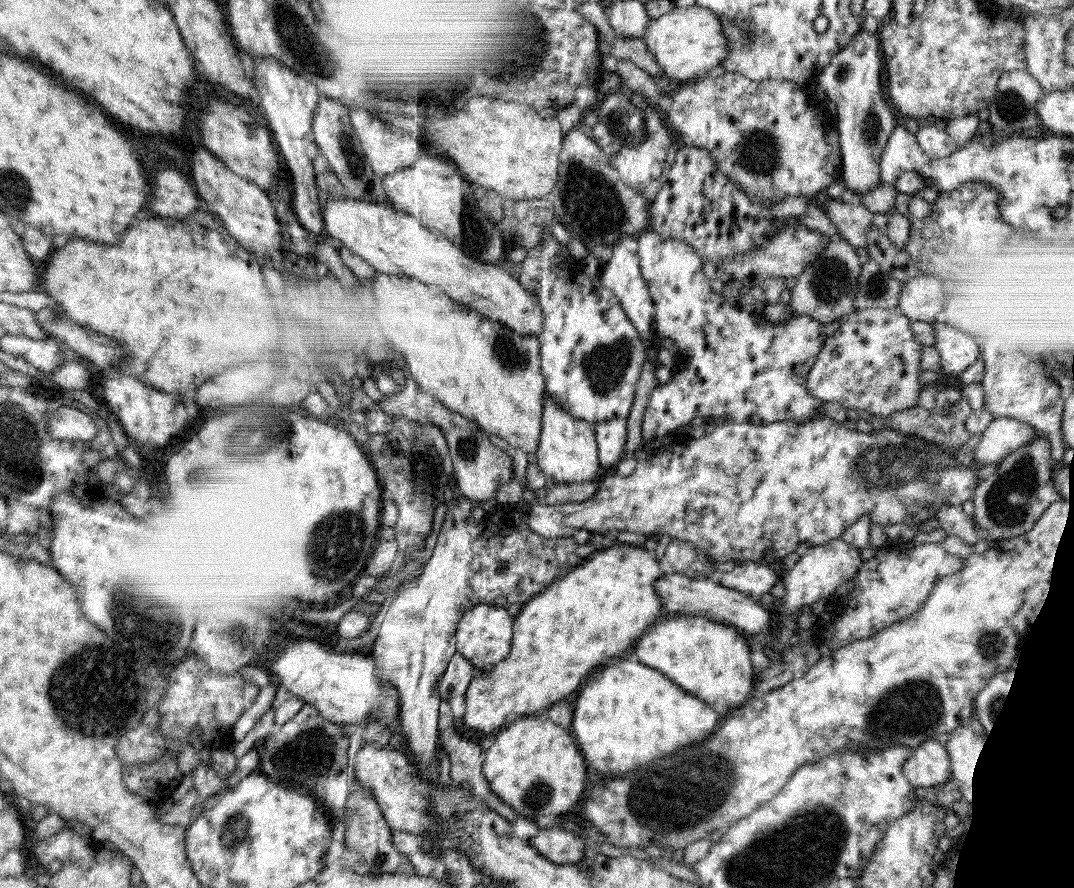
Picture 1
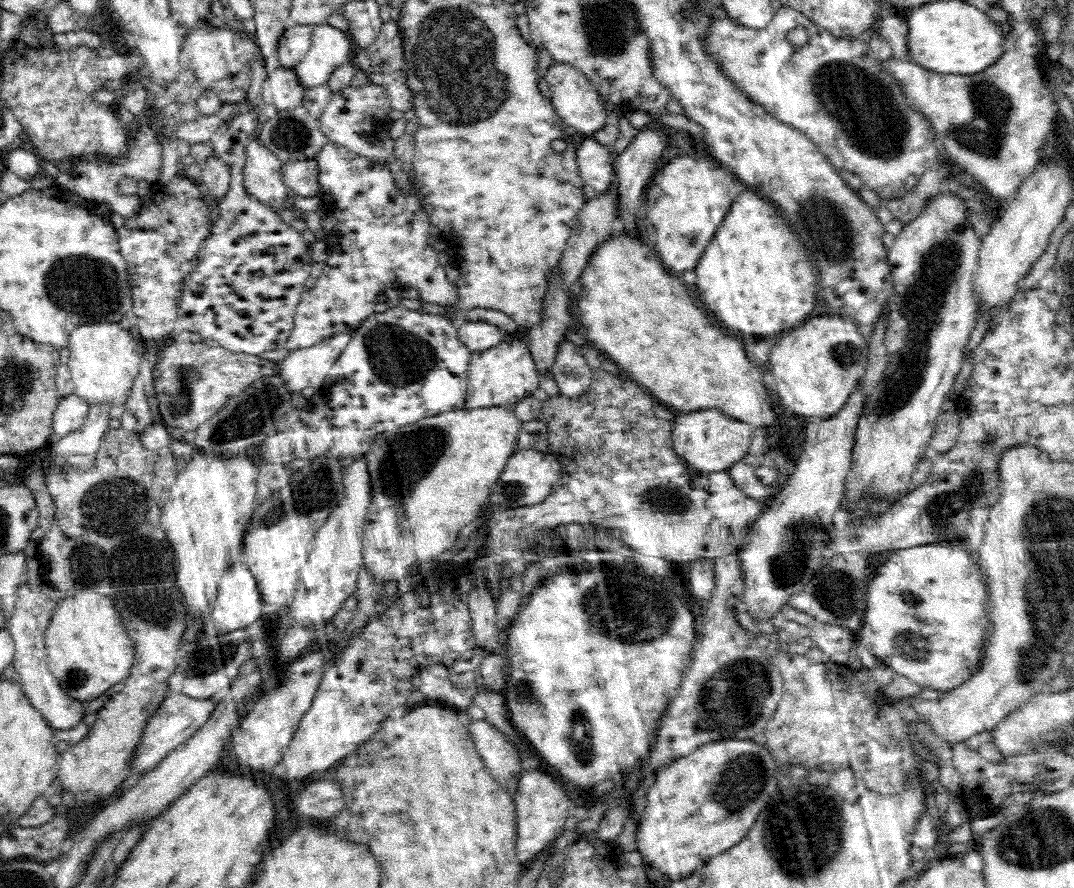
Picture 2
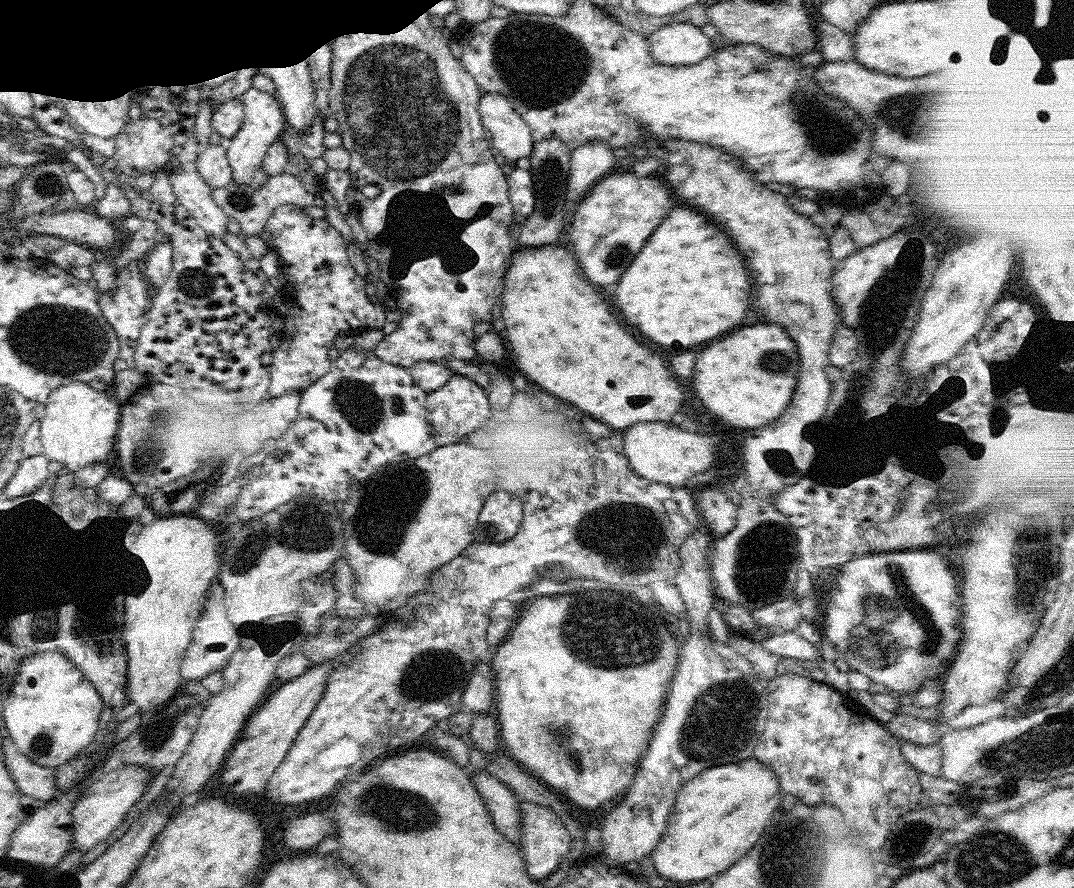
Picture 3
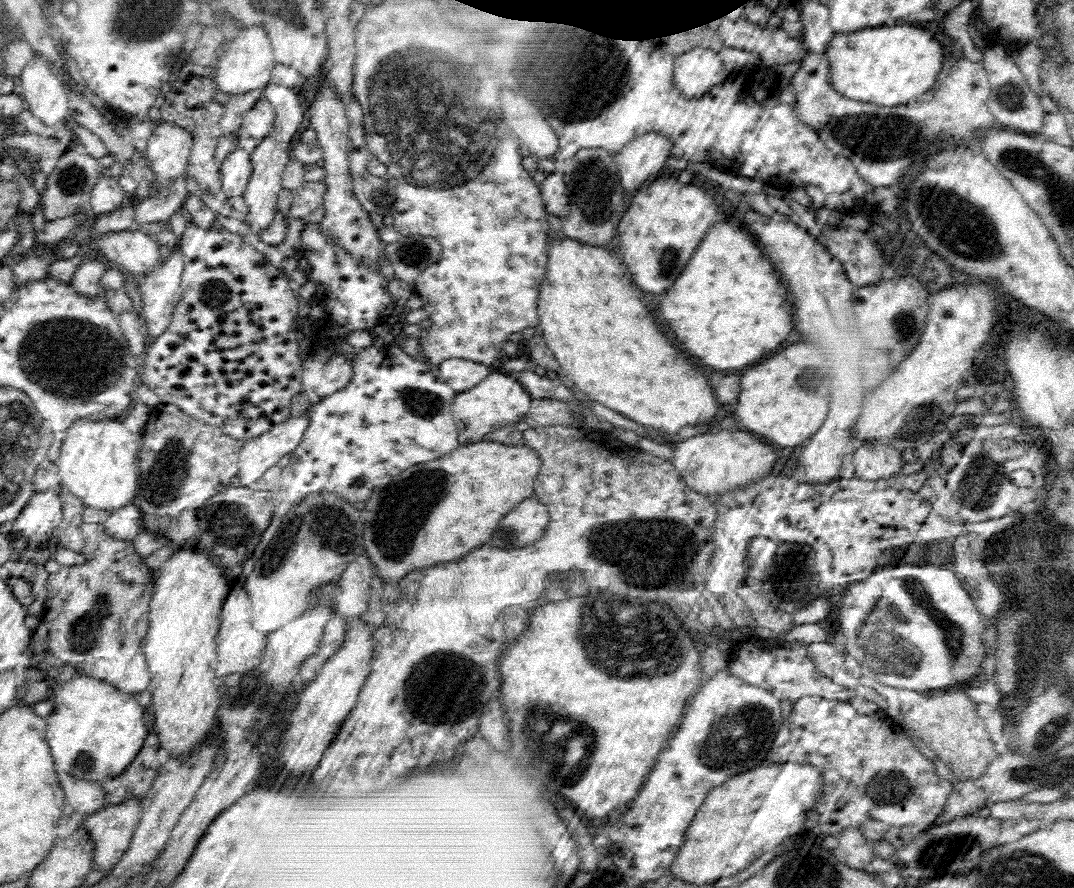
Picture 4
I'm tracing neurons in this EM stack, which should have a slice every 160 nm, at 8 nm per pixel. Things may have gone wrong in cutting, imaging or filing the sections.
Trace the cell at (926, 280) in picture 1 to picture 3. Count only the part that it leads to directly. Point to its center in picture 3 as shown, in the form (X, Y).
(214, 168)

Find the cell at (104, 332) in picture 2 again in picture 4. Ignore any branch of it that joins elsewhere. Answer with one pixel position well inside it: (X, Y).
(99, 463)

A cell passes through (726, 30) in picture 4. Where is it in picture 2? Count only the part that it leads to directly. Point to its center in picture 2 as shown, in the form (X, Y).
(835, 6)

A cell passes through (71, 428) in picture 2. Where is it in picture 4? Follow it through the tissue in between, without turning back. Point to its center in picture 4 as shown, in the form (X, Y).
(35, 524)

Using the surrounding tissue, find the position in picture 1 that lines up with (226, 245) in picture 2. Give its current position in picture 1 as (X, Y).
(758, 195)

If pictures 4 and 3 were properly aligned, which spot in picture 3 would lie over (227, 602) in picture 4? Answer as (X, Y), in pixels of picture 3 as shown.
(202, 589)

